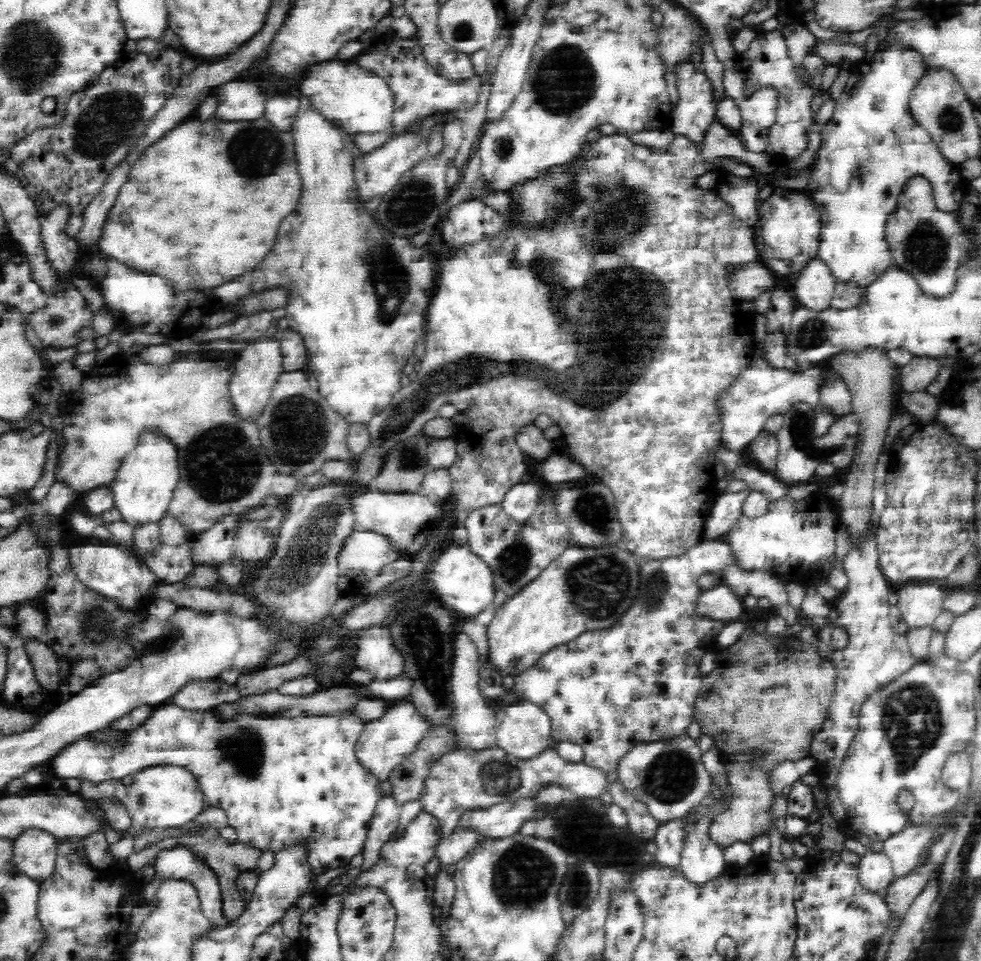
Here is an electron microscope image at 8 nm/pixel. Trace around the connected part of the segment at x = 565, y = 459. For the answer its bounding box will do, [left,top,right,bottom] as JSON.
[540,452,584,485]

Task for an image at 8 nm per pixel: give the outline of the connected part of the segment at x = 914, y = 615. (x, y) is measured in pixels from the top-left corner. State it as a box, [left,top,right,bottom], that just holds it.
[894,584,944,629]

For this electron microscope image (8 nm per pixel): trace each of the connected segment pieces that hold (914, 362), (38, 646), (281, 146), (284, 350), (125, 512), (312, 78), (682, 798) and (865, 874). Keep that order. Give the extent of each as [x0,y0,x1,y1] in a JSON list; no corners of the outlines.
[[900,357,941,396],[25,642,65,692],[97,116,302,290],[271,329,306,371],[111,430,179,528],[300,59,395,140],[616,729,715,824],[858,850,895,892]]

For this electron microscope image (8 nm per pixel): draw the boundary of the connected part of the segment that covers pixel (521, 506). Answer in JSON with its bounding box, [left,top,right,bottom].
[501,483,541,523]

